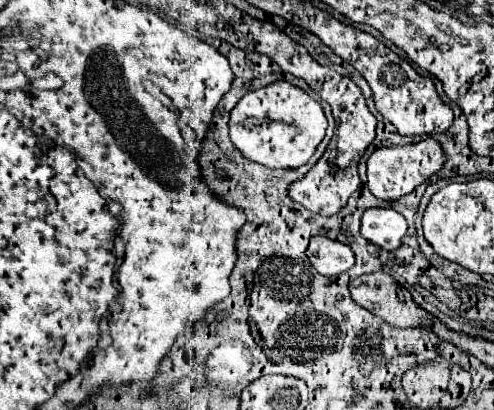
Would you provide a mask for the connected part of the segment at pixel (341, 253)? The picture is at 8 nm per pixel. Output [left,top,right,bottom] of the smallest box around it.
[307,236,355,276]

